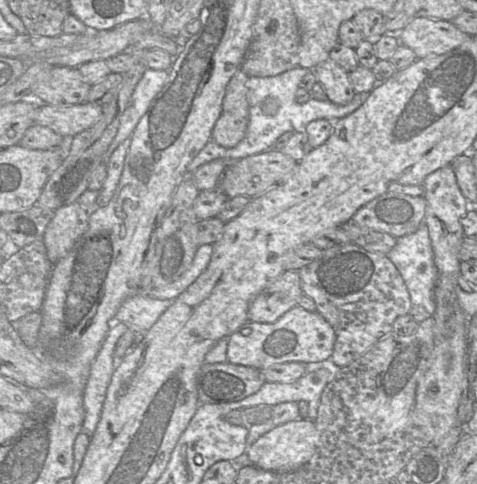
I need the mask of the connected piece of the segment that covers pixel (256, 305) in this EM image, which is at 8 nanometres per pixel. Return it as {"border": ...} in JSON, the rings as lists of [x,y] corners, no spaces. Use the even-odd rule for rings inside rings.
{"border":[[[284,270],[271,281],[250,303],[248,320],[274,323],[297,305],[302,295],[298,270]]]}

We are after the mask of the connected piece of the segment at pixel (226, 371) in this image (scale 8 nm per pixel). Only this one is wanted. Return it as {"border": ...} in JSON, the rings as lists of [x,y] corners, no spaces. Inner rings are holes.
{"border":[[[203,363],[197,379],[200,404],[226,404],[241,401],[256,393],[265,379],[255,368],[223,363]]]}

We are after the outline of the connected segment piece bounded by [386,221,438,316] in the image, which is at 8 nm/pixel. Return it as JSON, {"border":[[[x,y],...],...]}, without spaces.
{"border":[[[423,221],[412,234],[397,238],[395,246],[386,255],[399,271],[407,287],[413,306],[422,306],[429,315],[435,312],[434,287],[438,270],[434,263],[434,254],[426,223]]]}

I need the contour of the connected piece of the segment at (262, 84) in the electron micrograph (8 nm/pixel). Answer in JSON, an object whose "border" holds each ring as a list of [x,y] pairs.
{"border":[[[295,67],[276,76],[249,77],[246,82],[249,122],[245,137],[232,148],[222,147],[210,139],[189,163],[187,173],[192,174],[199,166],[215,159],[237,161],[246,156],[270,150],[283,133],[304,131],[307,124],[313,120],[323,118],[334,122],[348,116],[357,110],[370,95],[370,92],[355,93],[351,102],[346,105],[337,105],[329,100],[319,101],[312,97],[306,103],[300,104],[295,99],[296,91],[304,76],[310,71],[314,72],[314,69]]]}

